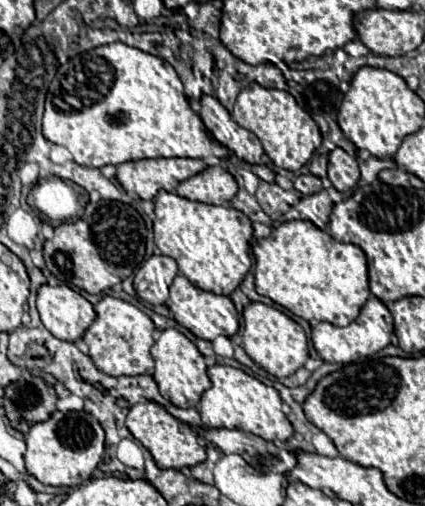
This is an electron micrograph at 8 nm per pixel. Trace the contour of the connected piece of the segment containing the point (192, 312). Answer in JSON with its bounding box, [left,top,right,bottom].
[167,274,239,340]

